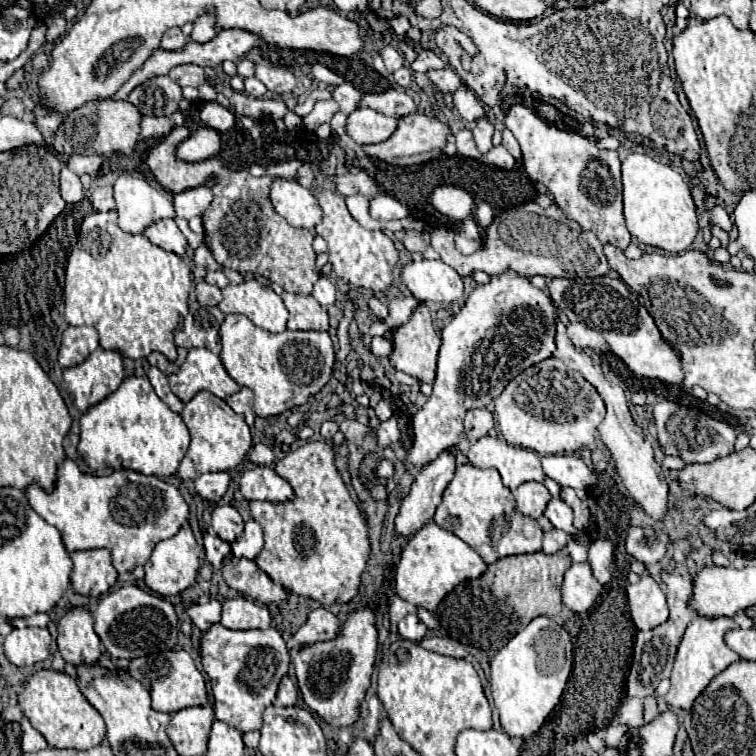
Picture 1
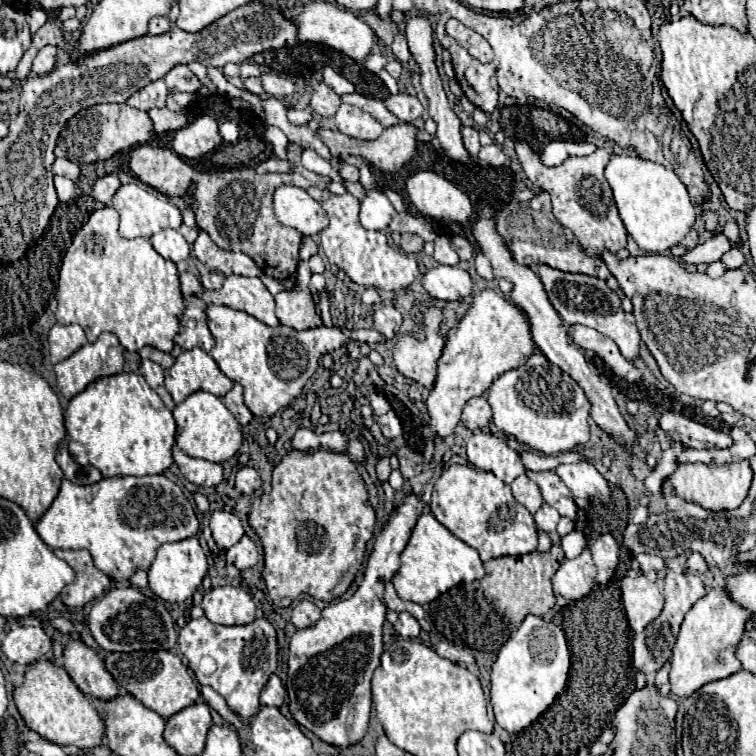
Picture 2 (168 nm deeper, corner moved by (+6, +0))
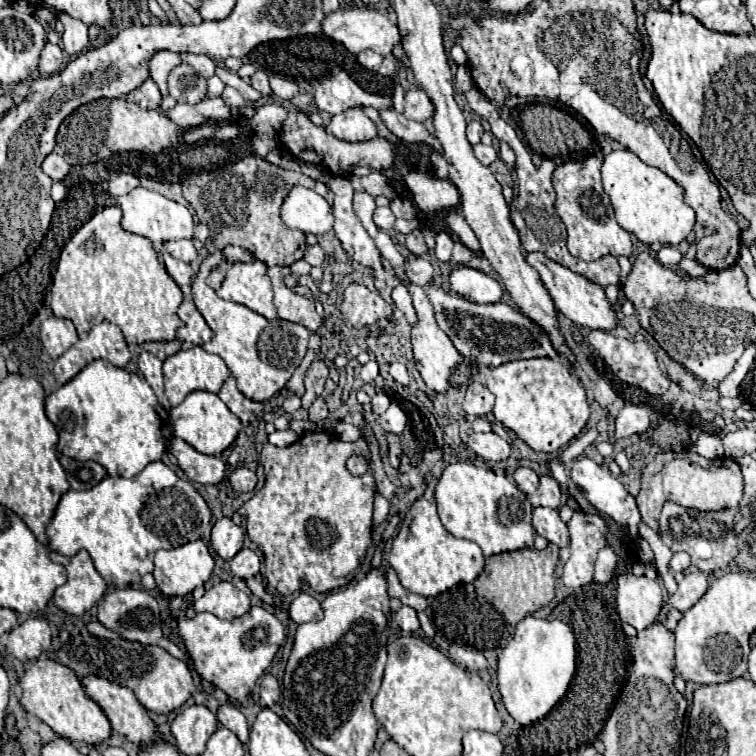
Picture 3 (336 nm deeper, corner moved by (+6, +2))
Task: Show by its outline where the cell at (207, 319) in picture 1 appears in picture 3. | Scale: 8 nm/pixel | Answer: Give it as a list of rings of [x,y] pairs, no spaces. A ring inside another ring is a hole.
[[[184,299],[182,305],[178,307],[178,317],[184,321],[184,329],[180,329],[176,333],[176,337],[180,341],[190,341],[194,345],[204,345],[206,341],[212,339],[212,329],[208,327],[208,323],[204,321],[204,317],[200,315],[200,311],[196,309],[196,305],[192,303],[192,299]]]

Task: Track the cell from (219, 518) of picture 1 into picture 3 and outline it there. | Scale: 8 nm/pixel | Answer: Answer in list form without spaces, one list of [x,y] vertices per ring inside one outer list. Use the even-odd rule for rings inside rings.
[[[222,517],[214,523],[210,543],[224,561],[230,561],[244,547],[244,531],[230,517]]]

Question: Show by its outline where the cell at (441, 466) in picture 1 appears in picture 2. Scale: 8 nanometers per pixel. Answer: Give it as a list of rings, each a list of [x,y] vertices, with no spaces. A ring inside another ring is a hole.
[[[408,493],[390,513],[384,529],[376,537],[358,591],[350,599],[340,599],[326,607],[312,629],[300,629],[290,639],[286,681],[290,713],[302,727],[330,745],[350,747],[366,733],[372,709],[370,679],[380,665],[382,655],[382,625],[386,619],[384,585],[392,581],[400,569],[400,553],[424,507],[426,505],[418,495]]]

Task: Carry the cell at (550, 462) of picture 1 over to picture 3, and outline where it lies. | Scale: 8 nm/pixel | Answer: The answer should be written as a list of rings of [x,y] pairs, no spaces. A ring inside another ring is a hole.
[[[582,457],[582,459],[574,461],[570,477],[572,477],[574,485],[582,489],[584,497],[596,507],[596,511],[600,511],[602,515],[610,515],[618,525],[628,529],[630,535],[638,535],[638,525],[640,525],[642,517],[640,517],[640,511],[636,507],[636,501],[634,501],[634,497],[624,489],[624,485],[608,469],[600,467],[598,463],[594,463],[588,457]]]

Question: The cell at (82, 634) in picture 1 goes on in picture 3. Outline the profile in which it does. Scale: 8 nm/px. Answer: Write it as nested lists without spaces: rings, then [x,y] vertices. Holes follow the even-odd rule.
[[[100,677],[82,679],[82,685],[84,685],[86,695],[92,697],[104,709],[104,713],[108,715],[108,719],[112,723],[112,729],[116,733],[120,733],[122,737],[126,737],[128,741],[132,741],[136,745],[152,745],[154,743],[154,737],[158,733],[158,727],[150,719],[146,707],[136,699],[136,695],[128,687],[120,687],[118,683],[112,683],[108,679],[100,679]]]

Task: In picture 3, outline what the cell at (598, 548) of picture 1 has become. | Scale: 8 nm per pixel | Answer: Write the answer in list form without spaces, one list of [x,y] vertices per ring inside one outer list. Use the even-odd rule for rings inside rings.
[[[604,547],[604,549],[598,553],[596,565],[594,565],[594,581],[596,581],[596,583],[608,583],[608,581],[615,576],[616,566],[616,553],[614,553],[610,547]]]

